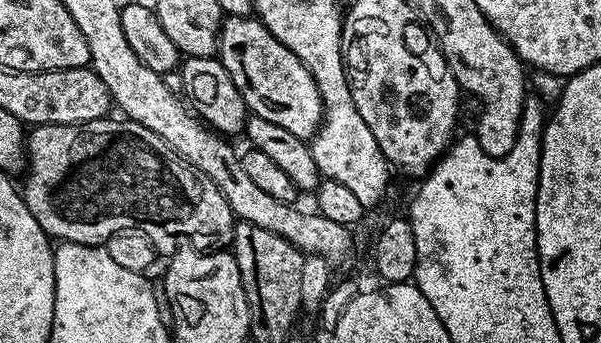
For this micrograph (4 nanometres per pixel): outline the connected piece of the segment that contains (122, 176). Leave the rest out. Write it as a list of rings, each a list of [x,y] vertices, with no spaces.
[[[106,116],[99,120],[90,122],[80,122],[70,126],[34,126],[27,134],[27,169],[24,171],[25,186],[23,185],[23,197],[27,208],[31,208],[31,216],[39,220],[39,224],[44,228],[50,239],[60,240],[61,242],[74,242],[75,244],[87,244],[96,246],[104,243],[105,239],[110,238],[115,232],[123,228],[138,226],[151,240],[151,244],[161,256],[172,256],[178,250],[203,250],[212,251],[214,248],[225,248],[232,243],[233,227],[235,225],[235,215],[233,209],[227,204],[223,192],[210,180],[203,172],[199,172],[193,167],[186,158],[181,158],[174,150],[165,143],[151,128],[143,128],[143,124],[120,120],[116,122],[113,116]]]

